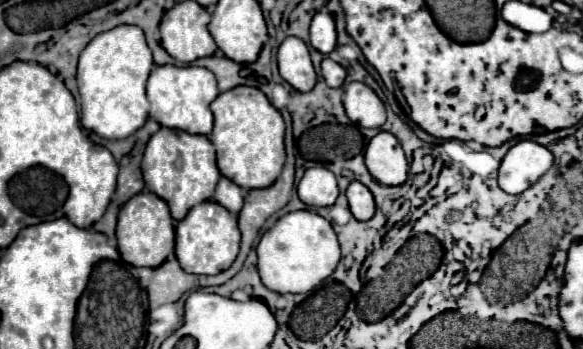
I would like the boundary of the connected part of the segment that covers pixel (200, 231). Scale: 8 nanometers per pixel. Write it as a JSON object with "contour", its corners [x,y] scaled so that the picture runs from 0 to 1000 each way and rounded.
{"contour":[[[345,579],[324,602],[317,630],[304,636],[300,653],[304,693],[300,693],[300,728],[317,779],[328,785],[376,785],[389,774],[410,722],[410,653],[407,653],[407,619],[396,607],[386,607],[372,579]]]}

